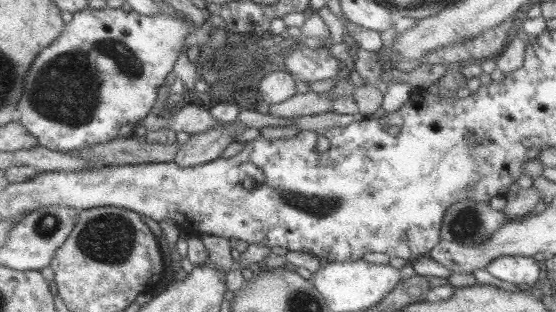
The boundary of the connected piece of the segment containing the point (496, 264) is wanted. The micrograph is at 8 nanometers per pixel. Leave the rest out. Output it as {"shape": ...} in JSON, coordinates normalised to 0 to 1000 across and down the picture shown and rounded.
{"shape":[[[894,821],[872,862],[883,885],[933,920],[971,891],[969,846],[953,821]]]}

